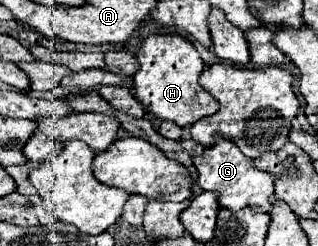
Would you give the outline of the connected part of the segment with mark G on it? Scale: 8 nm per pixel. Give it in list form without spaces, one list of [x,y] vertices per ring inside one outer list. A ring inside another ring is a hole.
[[[219,139],[215,147],[205,149],[199,157],[193,157],[193,165],[197,169],[197,185],[203,191],[213,191],[219,195],[219,205],[229,211],[241,211],[251,207],[253,211],[269,213],[271,211],[271,197],[273,197],[273,175],[259,171],[253,167],[253,161],[241,155],[237,145],[229,139]]]

